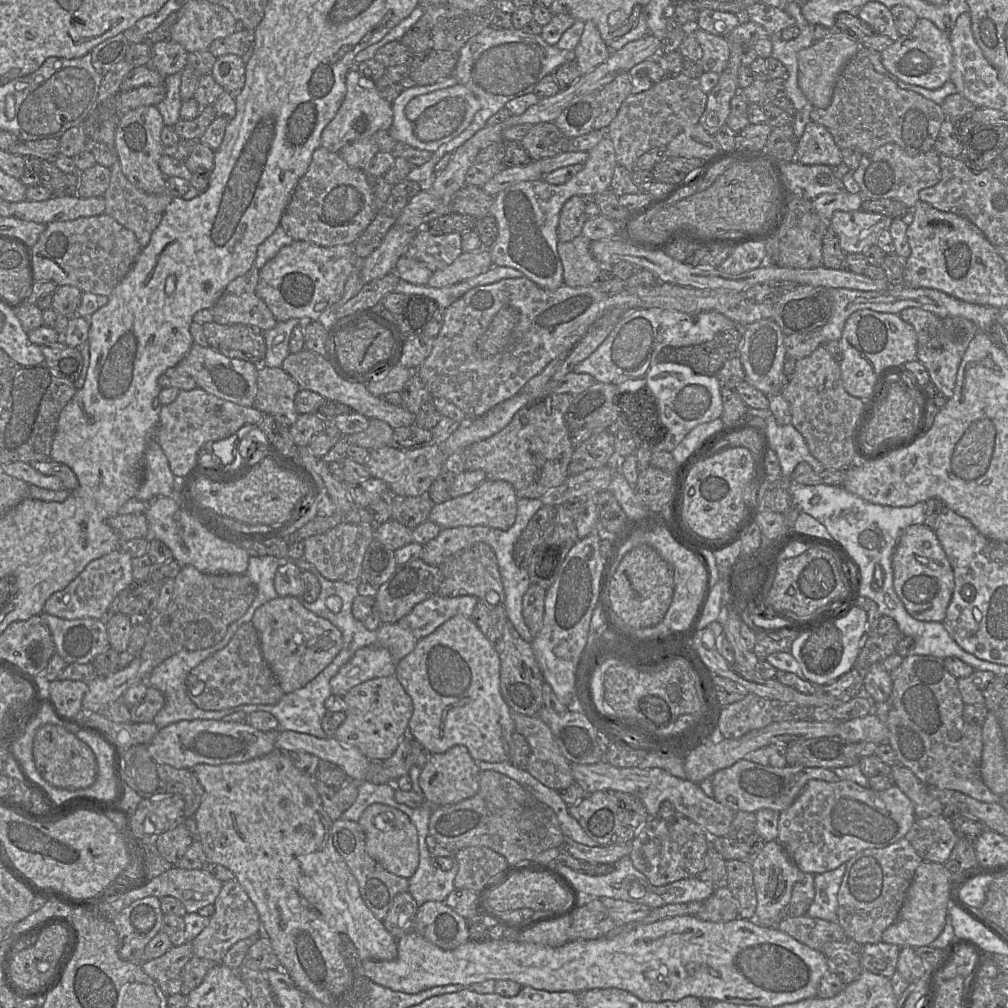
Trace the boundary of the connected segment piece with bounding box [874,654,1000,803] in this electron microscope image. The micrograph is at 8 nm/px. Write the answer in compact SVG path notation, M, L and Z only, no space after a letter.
M908 655L898 668L890 672L890 677L892 693L887 701L874 704L874 713L888 729L888 743L897 762L910 769L928 787L956 790L981 802L999 803L1000 796L985 785L981 775L982 726L967 723L963 719L965 703L958 689L958 679L948 671L944 659Z

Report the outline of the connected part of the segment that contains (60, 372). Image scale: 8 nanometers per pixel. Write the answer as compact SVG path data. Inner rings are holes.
M62 340L40 346L45 363L56 377L75 382L80 376L83 358L78 347L71 347Z

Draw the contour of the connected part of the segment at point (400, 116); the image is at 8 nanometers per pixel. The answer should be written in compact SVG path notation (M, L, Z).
M450 75L449 77L442 79L435 84L424 86L416 85L414 87L403 90L400 95L392 102L393 121L392 126L389 129L396 141L403 142L414 148L426 150L429 152L445 144L447 139L451 138L457 130L453 131L450 135L436 141L421 141L414 133L413 123L406 117L405 108L413 98L419 95L445 89L457 83L458 82L454 75Z

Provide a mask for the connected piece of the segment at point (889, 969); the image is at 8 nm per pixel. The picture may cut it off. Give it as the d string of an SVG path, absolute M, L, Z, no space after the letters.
M868 943L862 945L860 965L877 975L891 978L896 971L900 947L895 944Z

